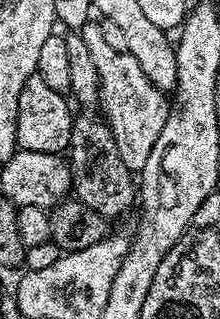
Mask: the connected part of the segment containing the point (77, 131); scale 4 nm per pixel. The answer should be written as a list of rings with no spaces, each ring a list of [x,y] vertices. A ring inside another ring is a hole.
[[[88,112],[75,115],[68,145],[73,193],[79,201],[107,220],[124,215],[131,206],[133,209],[138,198],[136,182],[133,173],[122,162],[117,143],[114,142],[112,129],[105,121],[101,119],[99,121]]]

